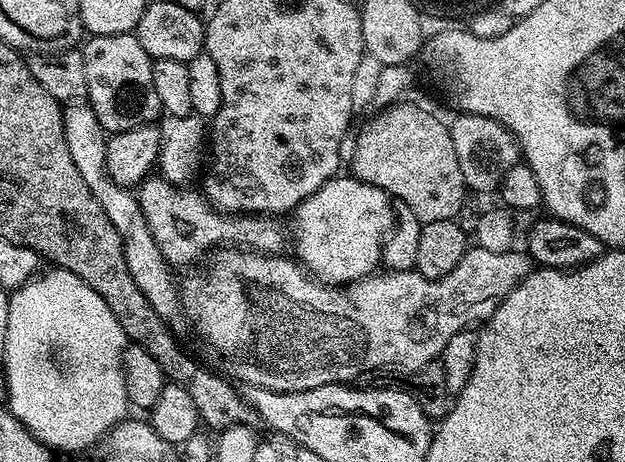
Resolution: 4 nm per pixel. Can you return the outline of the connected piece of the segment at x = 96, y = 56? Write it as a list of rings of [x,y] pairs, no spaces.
[[[135,32],[89,36],[83,42],[82,52],[86,63],[86,101],[92,106],[105,134],[122,133],[150,125],[157,120],[156,116],[161,116],[162,110],[152,78],[153,58],[142,51],[142,43],[138,43]]]

